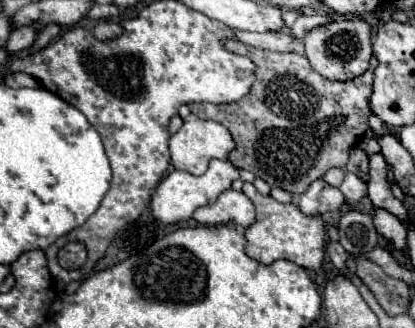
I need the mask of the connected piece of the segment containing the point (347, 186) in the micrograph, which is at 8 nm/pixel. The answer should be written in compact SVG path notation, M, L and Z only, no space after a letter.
M347 172L347 176L345 176L343 184L339 186L339 190L345 194L347 204L353 206L353 204L357 204L357 202L367 194L367 184L365 184L359 176Z

